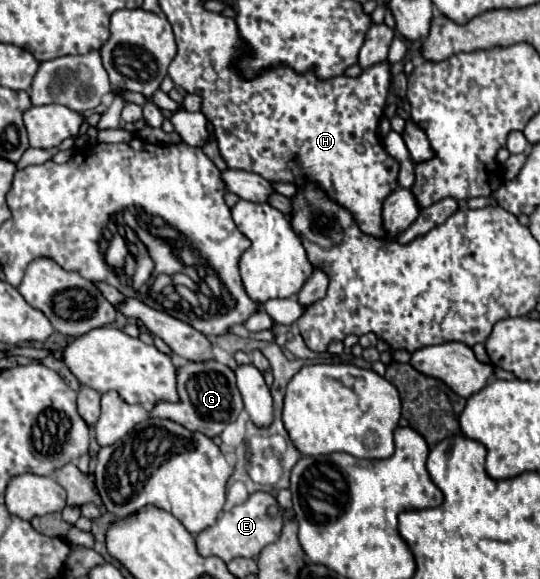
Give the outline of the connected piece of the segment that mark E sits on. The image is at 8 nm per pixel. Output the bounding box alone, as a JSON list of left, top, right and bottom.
[195,491,283,563]

